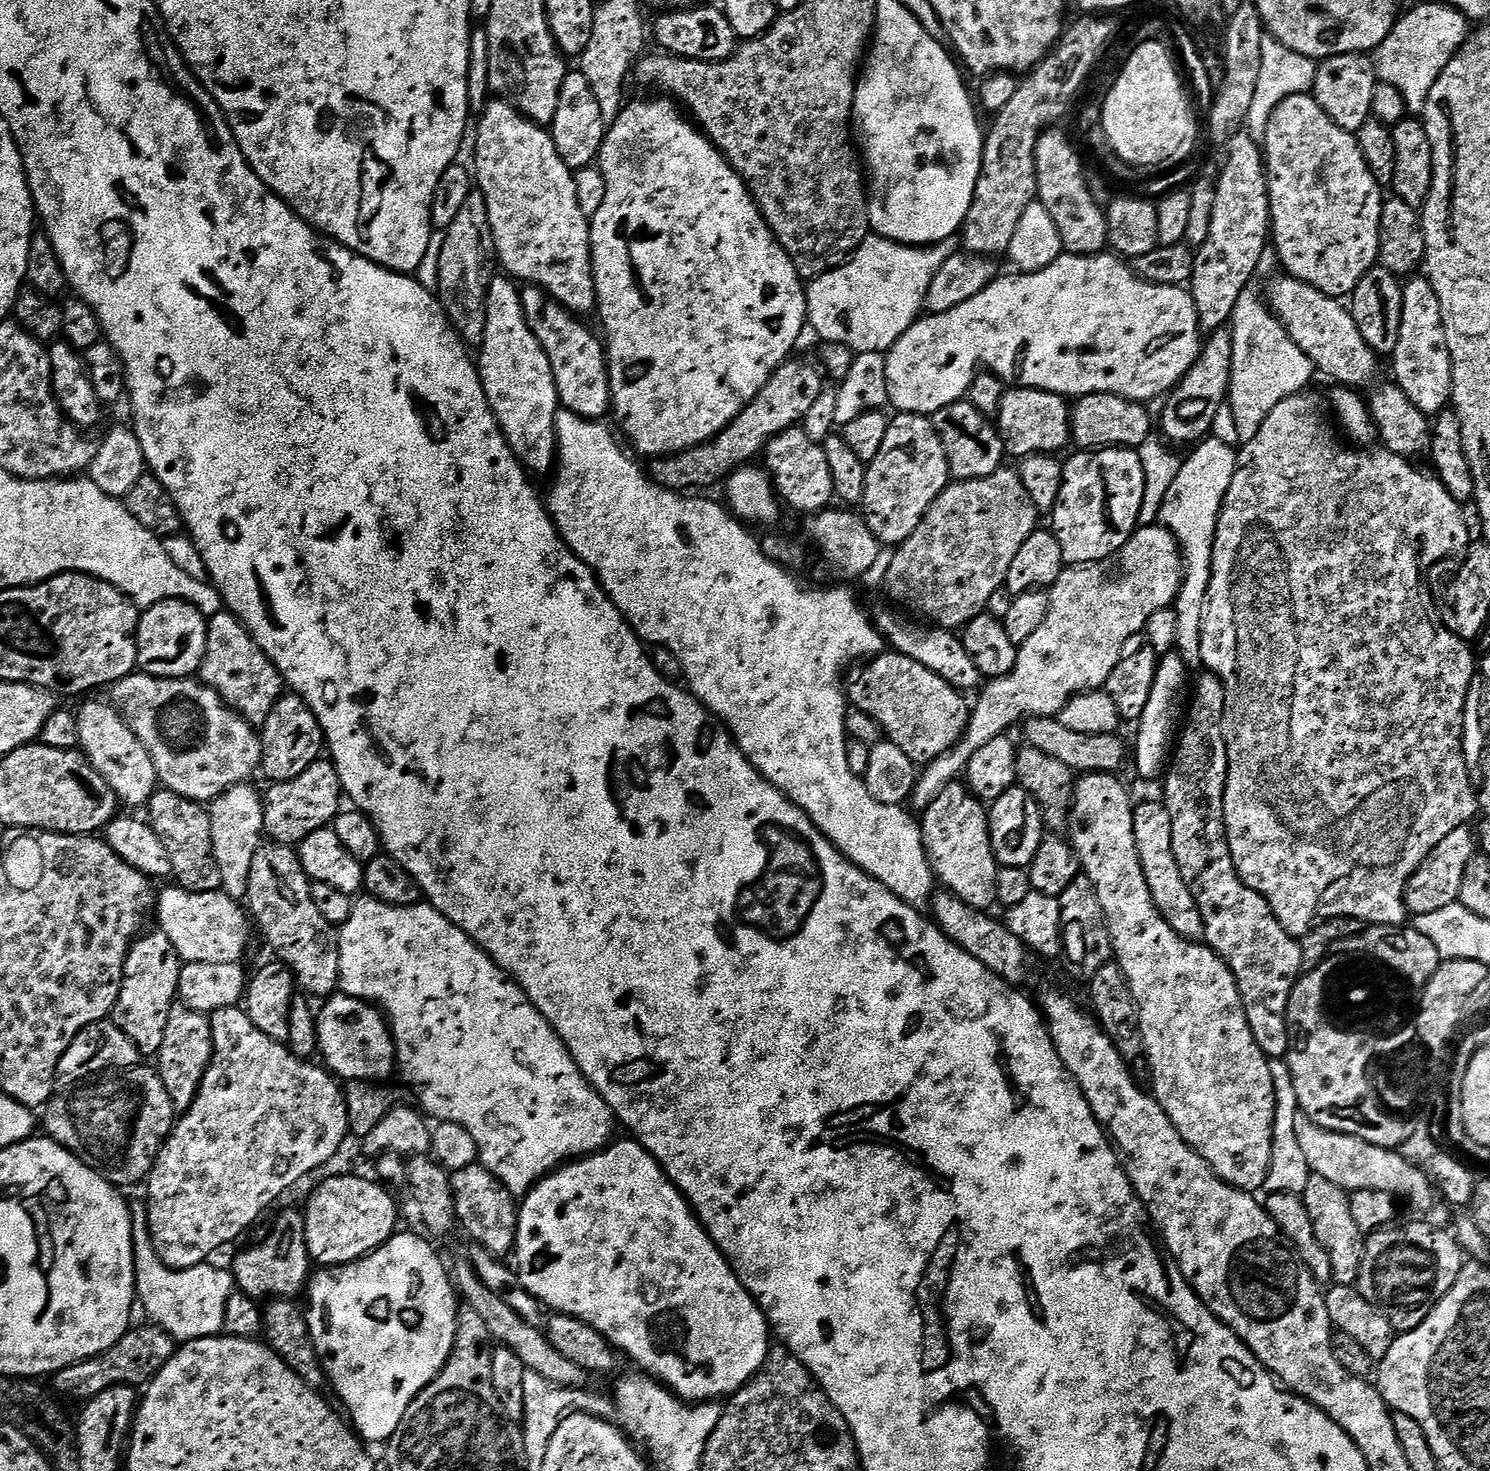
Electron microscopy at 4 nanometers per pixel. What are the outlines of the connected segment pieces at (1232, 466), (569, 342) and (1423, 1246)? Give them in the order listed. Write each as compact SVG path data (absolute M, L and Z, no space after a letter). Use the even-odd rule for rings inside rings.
M1205 438L1191 449L1188 457L1183 457L1177 476L1170 483L1165 500L1161 504L1159 523L1172 533L1180 547L1182 557L1182 583L1176 593L1174 611L1176 614L1176 642L1178 654L1185 665L1200 664L1200 627L1204 621L1204 595L1212 573L1212 542L1216 535L1216 522L1220 506L1234 474L1236 473L1236 457L1233 445L1224 444L1215 438Z
M528 286L520 293L520 305L534 338L542 346L546 358L550 358L550 370L554 374L554 386L559 407L573 412L583 420L599 421L609 411L608 362L606 348L601 337L583 324L579 315L561 307L553 296L535 286Z
M1420 1223L1381 1228L1363 1241L1360 1252L1354 1287L1387 1318L1396 1334L1414 1330L1428 1317L1437 1300L1444 1297L1445 1290L1455 1280L1456 1259L1462 1256L1451 1231Z

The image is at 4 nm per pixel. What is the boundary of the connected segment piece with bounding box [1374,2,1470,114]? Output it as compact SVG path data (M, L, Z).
M1443 2L1420 4L1405 16L1403 13L1392 25L1388 37L1375 49L1376 75L1402 94L1409 113L1420 114L1438 74L1450 63L1452 55L1464 45L1469 35L1470 21L1457 8Z

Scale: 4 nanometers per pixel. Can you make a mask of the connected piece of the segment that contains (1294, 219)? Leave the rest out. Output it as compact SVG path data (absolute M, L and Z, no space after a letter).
M1310 94L1288 96L1276 109L1273 110L1269 119L1268 129L1262 139L1262 155L1268 173L1268 201L1270 202L1270 240L1276 243L1276 252L1284 263L1283 271L1295 280L1325 292L1327 296L1337 298L1347 297L1356 288L1356 283L1363 278L1368 271L1377 263L1380 255L1380 205L1382 203L1381 185L1376 183L1374 174L1368 169L1366 158L1362 158L1362 150L1358 146L1353 133L1342 130L1335 122L1328 117L1326 110L1318 106L1318 102Z

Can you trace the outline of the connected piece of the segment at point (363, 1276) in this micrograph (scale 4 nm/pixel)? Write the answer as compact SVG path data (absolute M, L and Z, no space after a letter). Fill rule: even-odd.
M403 1230L397 1231L380 1248L373 1249L372 1252L368 1252L365 1256L349 1264L334 1264L316 1270L320 1272L313 1271L306 1284L306 1297L308 1296L306 1321L316 1357L324 1367L324 1374L330 1388L332 1384L333 1390L340 1395L341 1402L352 1411L353 1421L351 1420L351 1423L354 1425L355 1431L365 1441L380 1440L380 1442L387 1442L392 1437L394 1430L398 1430L398 1422L402 1422L402 1414L406 1414L410 1402L440 1372L440 1367L448 1359L452 1342L456 1337L456 1317L458 1315L456 1304L458 1305L458 1298L452 1286L452 1277L446 1264L444 1268L443 1262L440 1261L439 1254L423 1240L423 1238L425 1239L423 1235L420 1236L415 1236L412 1232L403 1232Z

